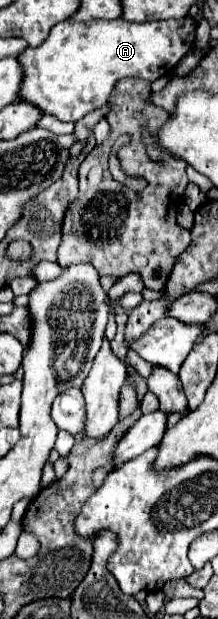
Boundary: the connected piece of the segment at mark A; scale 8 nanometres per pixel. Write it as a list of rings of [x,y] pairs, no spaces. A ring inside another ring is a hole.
[[[191,16],[147,24],[135,24],[123,18],[91,22],[65,20],[51,28],[49,38],[41,46],[27,48],[19,54],[25,70],[21,98],[39,106],[45,114],[77,122],[85,114],[109,104],[119,80],[141,78],[155,82],[163,74],[169,74],[191,52],[195,30],[197,22]]]

